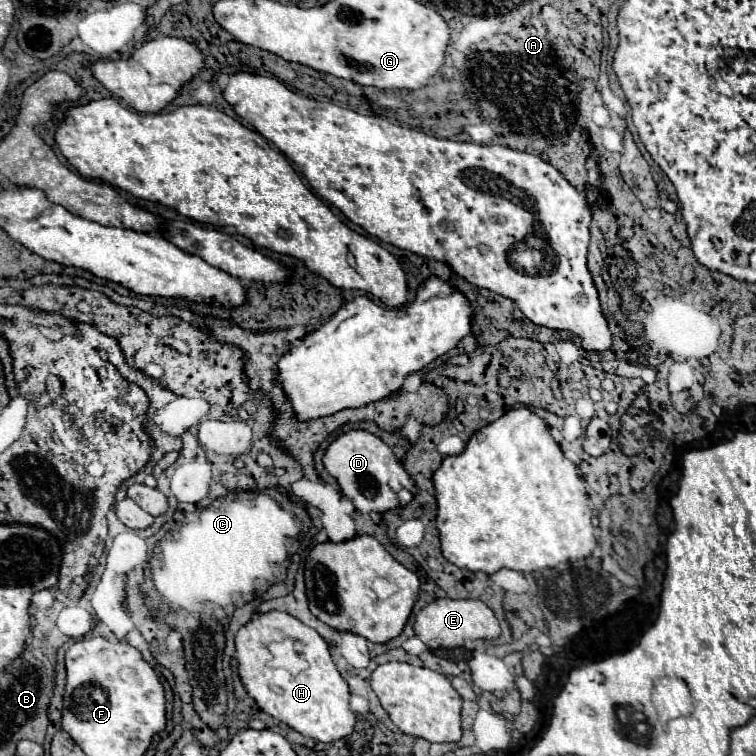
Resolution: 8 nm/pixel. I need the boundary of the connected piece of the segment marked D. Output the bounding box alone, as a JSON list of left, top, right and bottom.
[322,430,416,512]

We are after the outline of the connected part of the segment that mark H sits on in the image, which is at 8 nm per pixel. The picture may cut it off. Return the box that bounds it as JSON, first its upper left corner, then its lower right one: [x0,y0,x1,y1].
[236,610,356,744]

